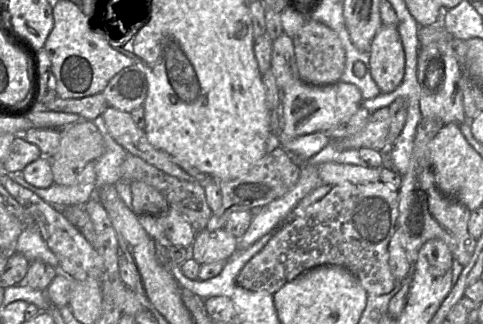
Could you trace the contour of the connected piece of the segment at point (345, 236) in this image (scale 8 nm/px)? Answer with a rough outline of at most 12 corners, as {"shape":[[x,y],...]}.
{"shape":[[332,186],[244,265],[274,294],[337,265],[368,294],[396,286],[399,191]]}

